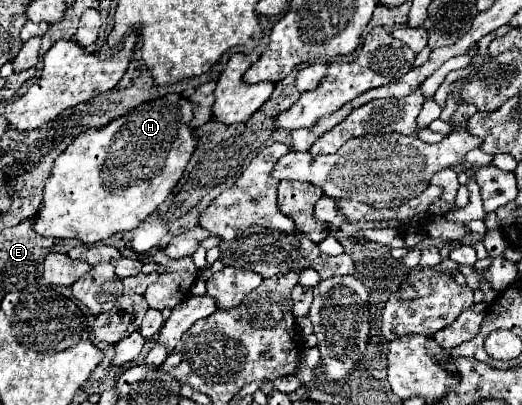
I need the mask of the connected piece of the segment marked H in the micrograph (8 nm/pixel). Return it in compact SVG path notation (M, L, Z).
M167 94L139 104L135 110L111 120L99 130L79 134L55 160L51 176L45 182L35 230L41 236L79 238L85 244L93 244L109 238L111 234L137 228L175 188L197 146L195 130L189 126L193 118L191 110L193 104L189 98L183 98L181 94Z

